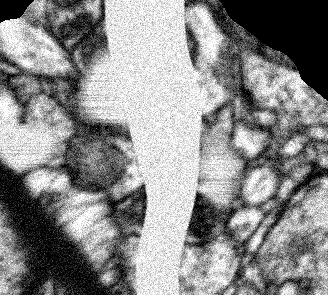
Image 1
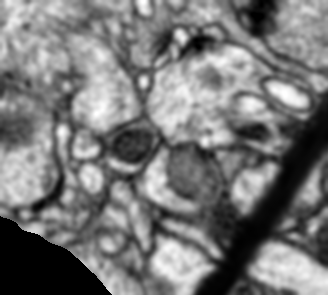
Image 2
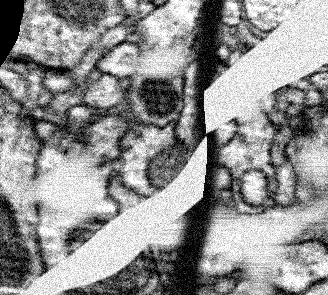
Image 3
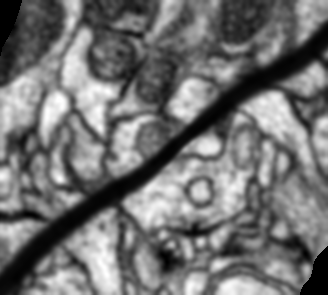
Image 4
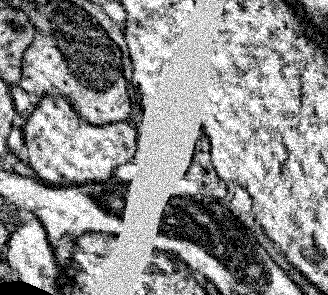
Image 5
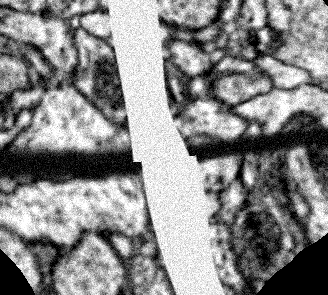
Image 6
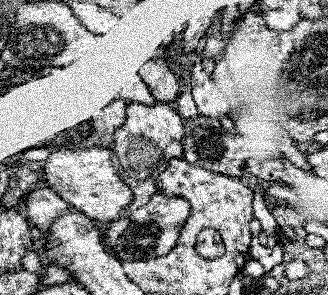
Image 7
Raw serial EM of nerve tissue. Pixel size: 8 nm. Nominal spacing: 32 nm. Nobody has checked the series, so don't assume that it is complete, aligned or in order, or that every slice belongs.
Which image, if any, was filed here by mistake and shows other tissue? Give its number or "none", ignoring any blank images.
5

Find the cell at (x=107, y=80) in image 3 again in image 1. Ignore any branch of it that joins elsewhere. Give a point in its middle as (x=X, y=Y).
(x=260, y=184)

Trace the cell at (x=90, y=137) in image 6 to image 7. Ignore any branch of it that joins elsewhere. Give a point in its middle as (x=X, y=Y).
(x=226, y=202)

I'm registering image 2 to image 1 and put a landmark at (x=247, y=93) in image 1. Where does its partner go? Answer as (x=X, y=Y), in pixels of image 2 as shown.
(x=132, y=272)

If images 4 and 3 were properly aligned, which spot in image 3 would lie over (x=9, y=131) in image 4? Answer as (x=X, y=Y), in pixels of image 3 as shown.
(x=17, y=129)

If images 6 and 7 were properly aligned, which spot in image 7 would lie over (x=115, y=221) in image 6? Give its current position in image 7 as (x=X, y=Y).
(x=71, y=264)

